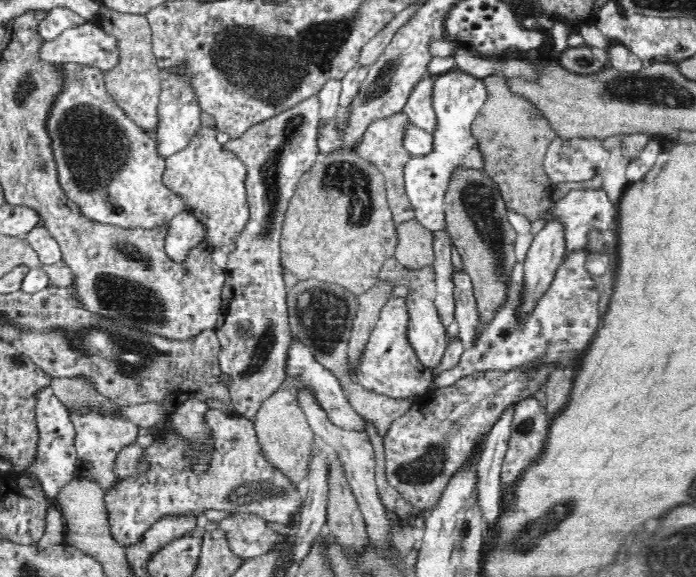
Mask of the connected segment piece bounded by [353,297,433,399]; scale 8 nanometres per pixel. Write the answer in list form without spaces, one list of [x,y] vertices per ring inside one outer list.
[[[406,297],[390,300],[390,303],[382,308],[368,336],[368,342],[360,352],[360,359],[353,364],[353,372],[356,373],[356,380],[360,386],[390,398],[417,399],[426,392],[433,381],[433,369],[428,369],[421,363],[408,342],[407,326],[410,322],[410,308]]]

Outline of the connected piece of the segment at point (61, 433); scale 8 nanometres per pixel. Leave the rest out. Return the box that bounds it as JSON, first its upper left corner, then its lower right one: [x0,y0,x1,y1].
[28,385,76,497]

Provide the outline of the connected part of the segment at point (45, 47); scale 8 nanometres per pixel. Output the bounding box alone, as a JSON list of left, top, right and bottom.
[38,21,116,72]

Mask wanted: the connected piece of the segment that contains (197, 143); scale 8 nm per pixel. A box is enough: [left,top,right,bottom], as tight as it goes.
[164,124,250,247]

